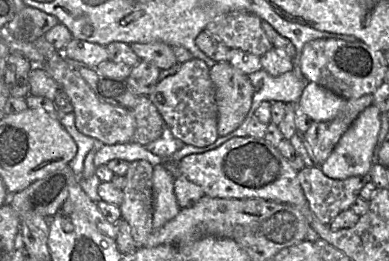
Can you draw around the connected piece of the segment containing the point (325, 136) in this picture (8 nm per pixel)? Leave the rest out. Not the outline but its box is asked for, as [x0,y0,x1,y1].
[304,94,373,165]

